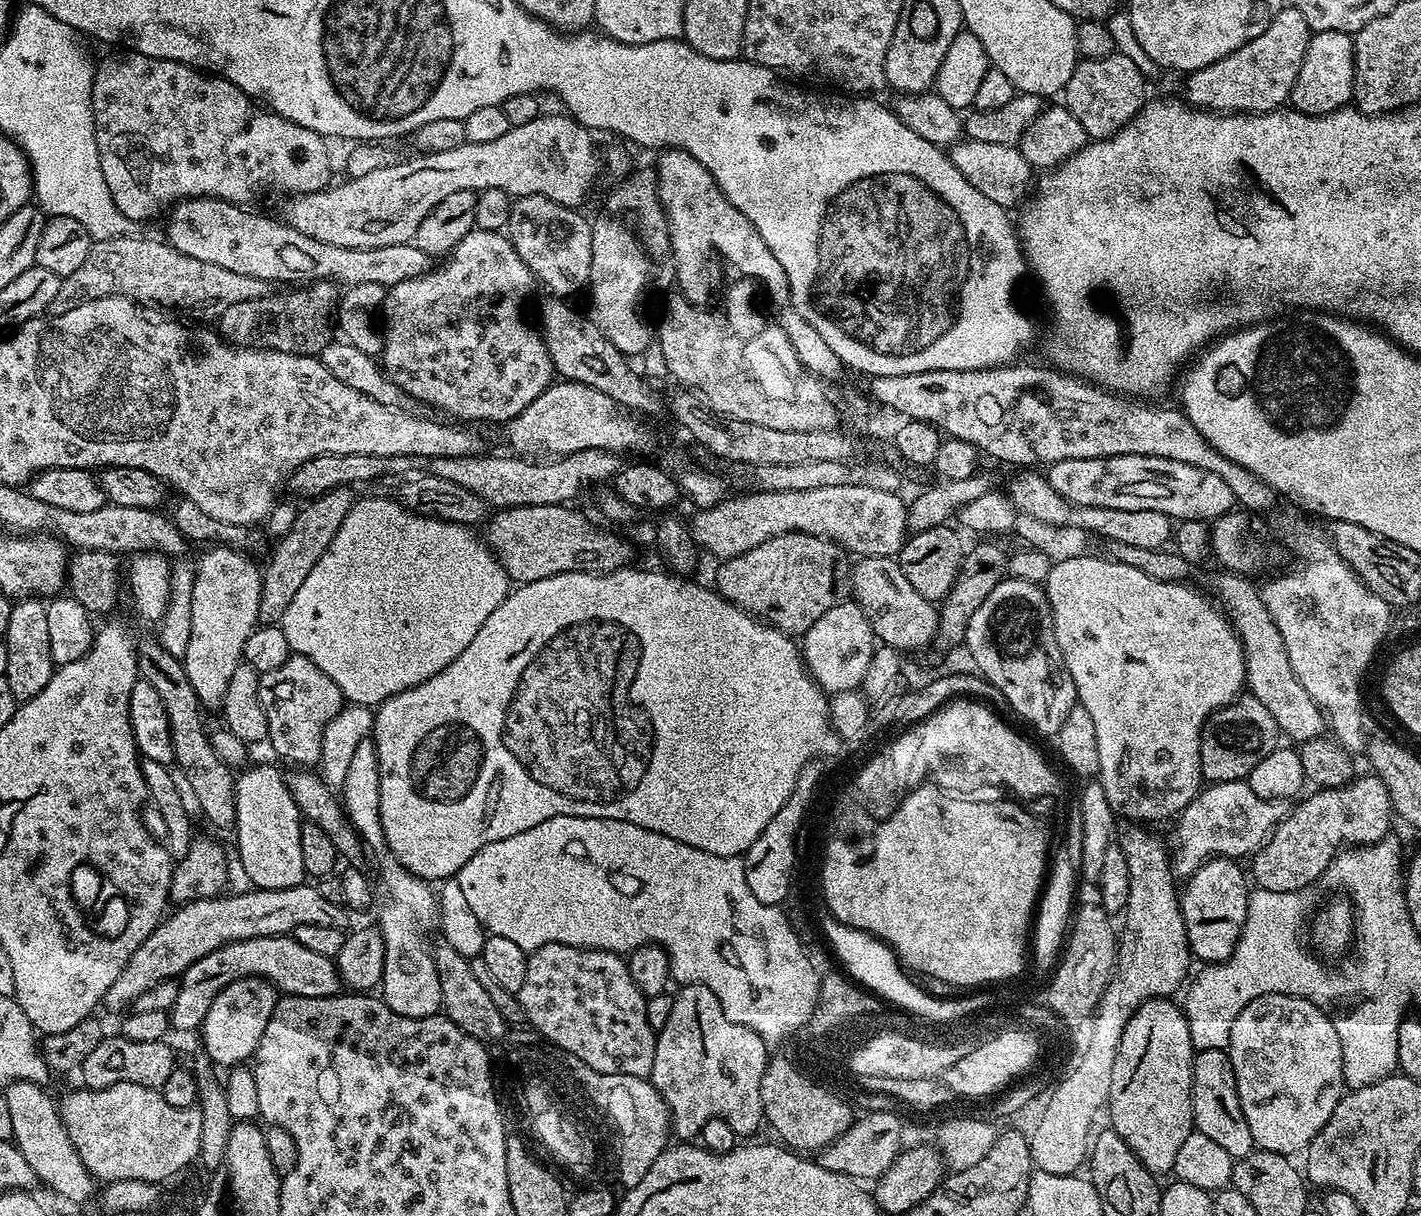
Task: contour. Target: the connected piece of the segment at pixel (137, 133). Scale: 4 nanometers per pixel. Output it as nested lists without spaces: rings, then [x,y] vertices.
[[[125,51],[125,56],[112,56],[104,60],[95,69],[92,78],[92,117],[96,127],[98,154],[102,162],[102,174],[106,178],[106,186],[110,190],[110,198],[114,198],[114,206],[126,214],[126,218],[149,222],[155,216],[163,217],[166,210],[182,200],[193,200],[196,196],[212,196],[218,200],[233,202],[248,202],[259,192],[288,192],[284,194],[303,194],[305,192],[322,192],[329,187],[328,175],[332,172],[332,160],[328,157],[329,141],[319,136],[314,130],[306,130],[306,126],[298,126],[278,113],[265,111],[264,120],[252,120],[253,101],[238,86],[225,80],[219,74],[209,74],[207,71],[193,68],[191,64],[179,64],[173,60],[159,60],[143,56],[140,52]]]

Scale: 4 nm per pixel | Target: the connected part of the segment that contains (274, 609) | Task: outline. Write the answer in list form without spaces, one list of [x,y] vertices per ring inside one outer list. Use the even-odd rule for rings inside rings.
[[[350,486],[336,487],[324,495],[313,497],[304,508],[297,511],[291,530],[282,536],[268,562],[265,563],[261,580],[262,598],[259,599],[259,616],[261,625],[277,625],[283,618],[286,607],[294,600],[299,587],[305,582],[311,570],[318,564],[318,559],[326,552],[330,542],[338,532],[342,519],[346,518],[356,501],[356,494]]]

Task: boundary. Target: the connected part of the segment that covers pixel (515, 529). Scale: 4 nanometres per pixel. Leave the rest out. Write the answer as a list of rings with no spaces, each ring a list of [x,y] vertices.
[[[563,504],[518,506],[501,508],[487,517],[482,539],[506,570],[509,581],[521,585],[567,572],[603,574],[627,568],[633,563],[630,541],[595,528],[574,509]]]

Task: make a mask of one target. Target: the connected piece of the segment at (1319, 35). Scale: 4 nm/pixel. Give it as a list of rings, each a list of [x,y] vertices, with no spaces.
[[[1326,30],[1313,32],[1306,46],[1306,58],[1302,58],[1302,70],[1298,70],[1298,78],[1294,78],[1290,104],[1293,109],[1307,116],[1325,116],[1334,110],[1345,107],[1352,99],[1354,86],[1354,40],[1347,32]]]

